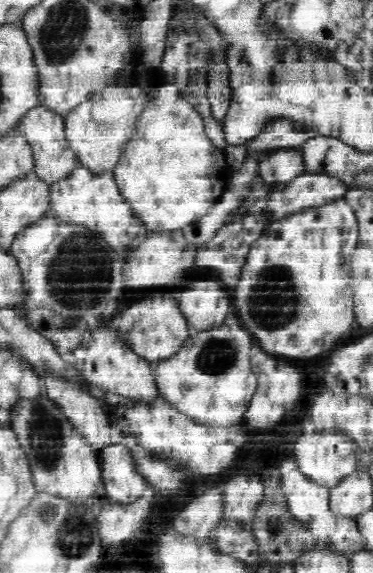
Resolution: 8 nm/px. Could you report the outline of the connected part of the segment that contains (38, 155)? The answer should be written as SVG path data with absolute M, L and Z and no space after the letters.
M37 103L35 107L29 107L20 119L20 130L24 132L29 145L33 150L34 171L43 180L48 180L50 184L62 176L69 175L75 162L78 160L77 154L72 150L66 138L66 127L64 114L53 111L51 107L45 107L43 103Z

